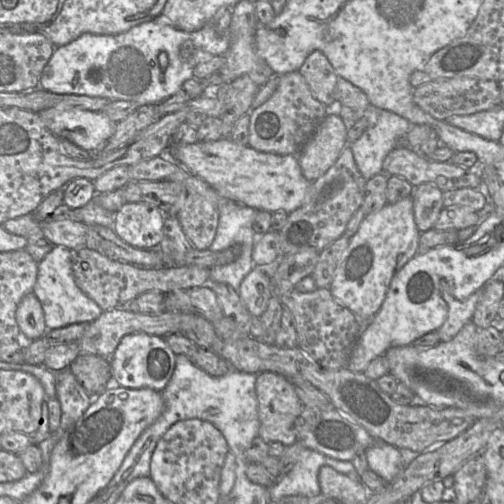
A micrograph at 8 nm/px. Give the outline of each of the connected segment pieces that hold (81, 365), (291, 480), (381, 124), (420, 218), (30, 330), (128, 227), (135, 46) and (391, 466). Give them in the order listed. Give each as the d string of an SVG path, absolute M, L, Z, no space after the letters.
M79 354L69 368L92 398L113 384L112 369L108 358L94 354Z
M306 449L290 472L276 477L275 484L269 489L269 500L279 500L291 495L320 495L318 472L325 465L354 481L362 482L362 477L357 473L352 461L337 460L315 450Z
M335 104L329 113L337 114L343 120L347 130L354 124L365 117L368 119L370 126L363 132L361 137L353 143L348 144L351 147L356 166L365 180L369 180L373 176L383 173L383 161L385 157L393 150L400 139L405 137L412 128L412 124L405 118L370 105L365 111L356 111L351 108Z
M427 183L415 188L412 195L415 223L421 232L434 228L443 206L443 191Z
M33 291L26 294L20 301L16 310L16 321L24 341L39 339L48 330L41 303Z
M125 202L114 214L113 229L127 244L157 248L163 238L164 213L145 202Z
M155 20L145 21L127 31L115 34L83 33L70 43L55 47L45 66L39 88L55 94L76 94L103 97L109 101L128 100L145 104L158 104L182 89L186 80L193 77L197 64L215 56L224 56L229 48L227 34L217 33L211 24L196 31L187 32L167 23Z
M376 442L366 450L369 469L390 484L403 471L400 449L385 442Z

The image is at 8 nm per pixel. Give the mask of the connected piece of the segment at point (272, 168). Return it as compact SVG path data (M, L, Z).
M230 138L185 145L170 145L166 154L191 174L208 183L224 199L269 212L290 213L299 208L311 182L302 174L297 155L277 155L243 146Z

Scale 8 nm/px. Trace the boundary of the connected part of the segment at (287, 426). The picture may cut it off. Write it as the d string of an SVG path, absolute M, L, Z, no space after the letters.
M264 371L257 374L255 387L260 420L259 436L268 444L281 442L286 447L294 444L298 441L295 421L301 414L304 405L291 381L281 374Z

